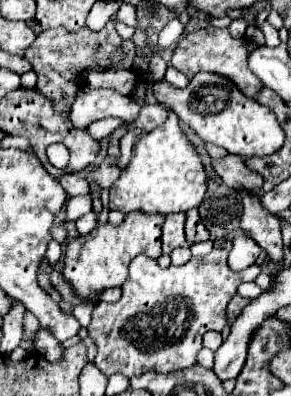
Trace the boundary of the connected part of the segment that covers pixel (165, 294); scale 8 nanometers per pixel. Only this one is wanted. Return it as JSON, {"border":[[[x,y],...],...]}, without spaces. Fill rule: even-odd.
{"border":[[[216,239],[214,249],[206,257],[192,257],[182,267],[168,267],[162,269],[154,259],[146,255],[138,255],[130,263],[128,281],[122,285],[122,299],[118,303],[98,303],[92,313],[92,323],[88,327],[90,337],[94,339],[98,353],[94,365],[106,375],[122,373],[128,379],[154,369],[158,373],[170,373],[184,367],[192,367],[198,363],[198,351],[202,349],[202,337],[206,331],[222,331],[228,325],[226,307],[228,301],[236,295],[236,289],[244,281],[254,281],[260,273],[258,265],[252,265],[244,271],[232,271],[226,263],[230,253],[232,241],[230,239]]]}

